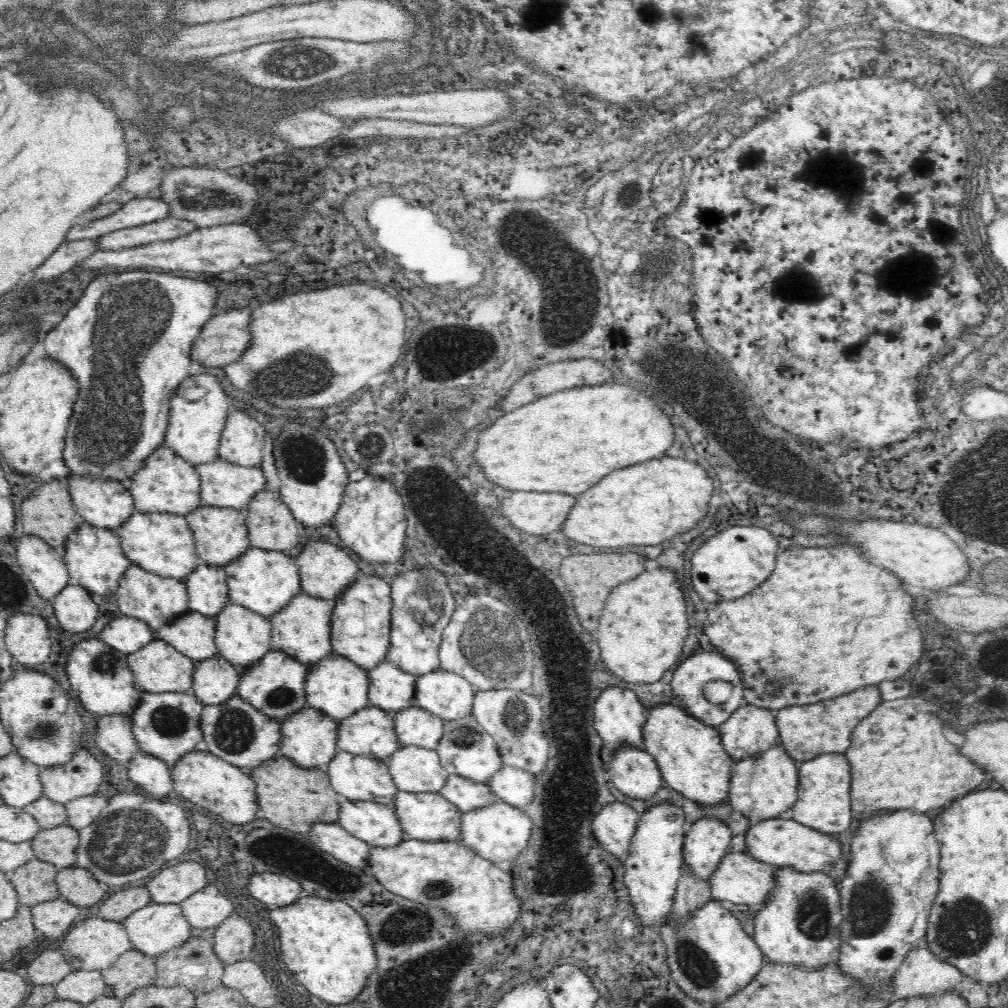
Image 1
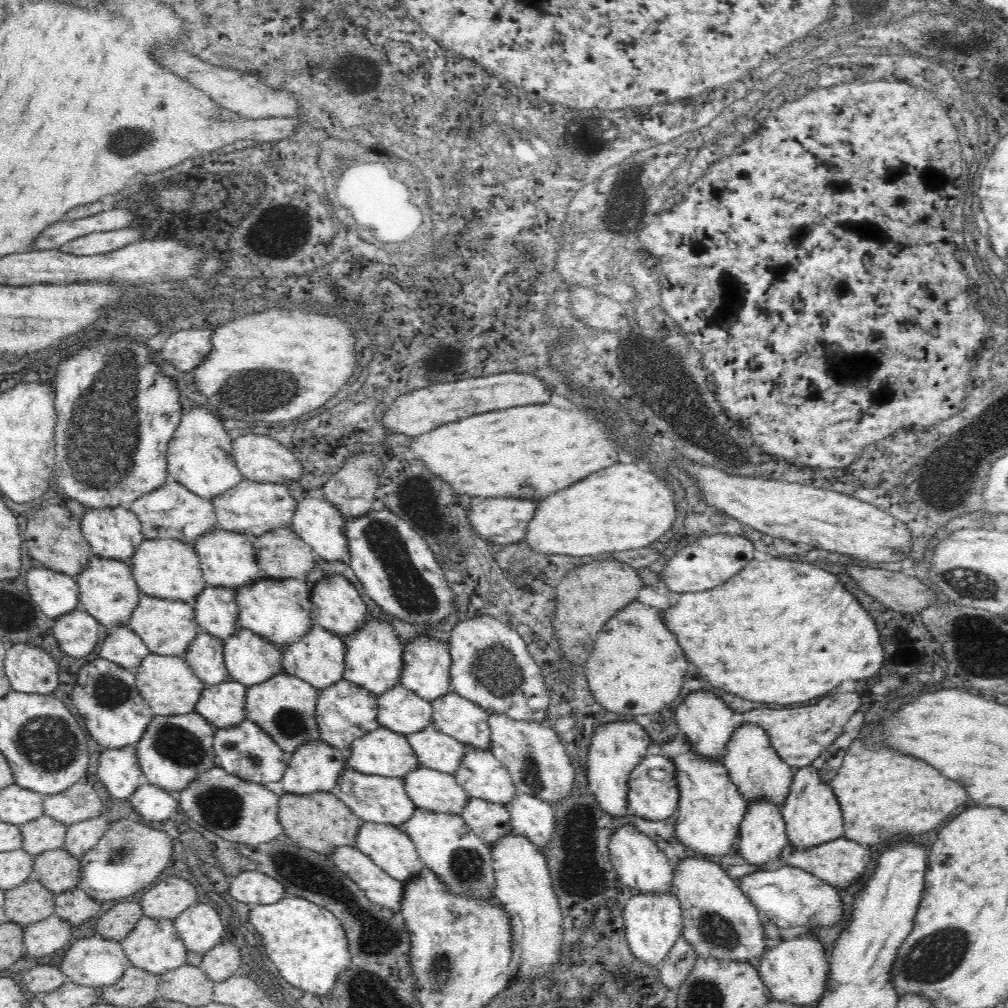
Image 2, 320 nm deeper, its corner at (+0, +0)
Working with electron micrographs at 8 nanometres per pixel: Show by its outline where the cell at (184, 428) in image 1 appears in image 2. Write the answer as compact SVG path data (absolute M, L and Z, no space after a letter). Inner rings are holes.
M202 406L182 415L167 448L168 480L210 501L236 487L244 479L232 457L233 442L227 432L220 417Z

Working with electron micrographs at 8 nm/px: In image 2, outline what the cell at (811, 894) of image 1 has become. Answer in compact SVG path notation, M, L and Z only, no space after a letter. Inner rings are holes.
M810 932L792 940L770 943L769 950L757 963L763 983L770 991L769 999L804 1007L815 1007L826 992L830 971L828 950Z

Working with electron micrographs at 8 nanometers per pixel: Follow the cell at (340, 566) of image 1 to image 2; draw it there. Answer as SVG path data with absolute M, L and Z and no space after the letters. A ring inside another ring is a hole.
M326 574L321 577L316 587L311 590L311 621L313 626L321 626L328 632L344 639L356 630L360 630L366 622L367 606L359 596L354 584L345 576Z

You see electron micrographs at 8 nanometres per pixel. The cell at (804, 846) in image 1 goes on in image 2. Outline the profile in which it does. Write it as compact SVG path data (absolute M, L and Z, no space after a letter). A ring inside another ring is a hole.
M842 836L830 842L818 844L818 846L802 848L802 850L795 850L793 846L787 845L782 850L782 854L780 854L780 860L786 865L804 869L806 872L824 880L824 882L840 889L852 886L862 876L864 868L868 866L868 862L872 858L870 858L870 848L864 848L864 846L860 846L857 842Z

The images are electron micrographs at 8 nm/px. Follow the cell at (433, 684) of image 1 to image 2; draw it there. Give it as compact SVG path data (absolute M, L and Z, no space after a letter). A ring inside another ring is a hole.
M448 692L430 703L436 730L453 736L466 746L478 750L490 749L491 734L486 710L455 692Z

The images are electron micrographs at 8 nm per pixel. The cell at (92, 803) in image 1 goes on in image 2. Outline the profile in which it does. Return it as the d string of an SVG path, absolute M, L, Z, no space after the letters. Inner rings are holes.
M104 814L90 820L82 820L82 822L70 824L65 836L63 849L74 858L79 859L82 854L86 854L98 844L108 826L107 817Z

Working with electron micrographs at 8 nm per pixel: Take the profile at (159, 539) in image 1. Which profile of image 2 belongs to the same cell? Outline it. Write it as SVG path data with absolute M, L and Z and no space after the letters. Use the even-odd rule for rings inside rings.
M172 538L142 540L132 556L131 571L141 593L162 600L194 601L208 586L195 548Z

